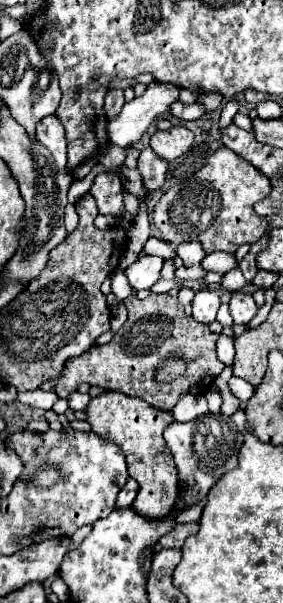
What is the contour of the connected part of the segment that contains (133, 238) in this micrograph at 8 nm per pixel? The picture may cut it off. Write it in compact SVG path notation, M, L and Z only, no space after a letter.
M144 198L140 199L140 202L142 202L140 214L138 214L127 233L127 248L137 254L143 249L146 241L150 237L147 205Z

